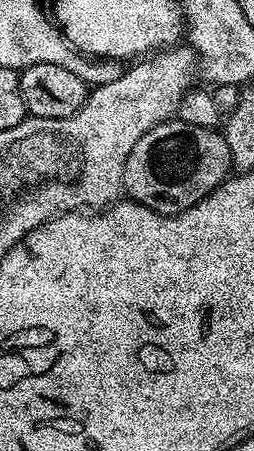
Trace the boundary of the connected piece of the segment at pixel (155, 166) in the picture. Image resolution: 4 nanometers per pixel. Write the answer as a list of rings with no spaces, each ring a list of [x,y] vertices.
[[[173,119],[154,126],[146,131],[146,135],[142,135],[142,139],[138,139],[138,143],[134,143],[134,151],[130,151],[126,159],[122,189],[131,200],[155,213],[175,215],[183,209],[194,207],[202,199],[206,199],[206,195],[213,193],[229,176],[231,166],[230,147],[223,132]]]

